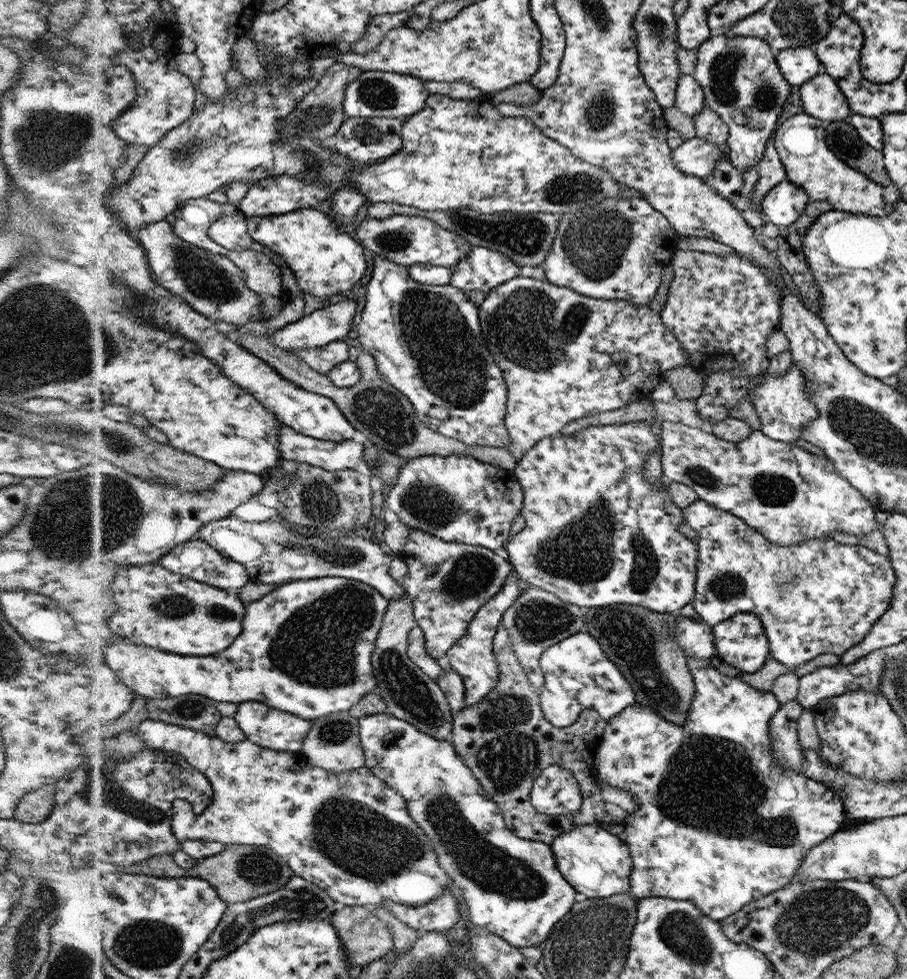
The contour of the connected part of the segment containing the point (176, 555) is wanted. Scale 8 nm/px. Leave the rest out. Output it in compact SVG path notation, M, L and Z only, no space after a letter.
M200 538L192 539L190 542L174 548L159 563L172 572L228 590L239 591L248 586L253 578L248 568L244 567L244 564L227 558L219 549L214 548L211 544Z

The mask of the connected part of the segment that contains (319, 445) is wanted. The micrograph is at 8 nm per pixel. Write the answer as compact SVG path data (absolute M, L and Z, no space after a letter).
M286 424L280 429L280 451L284 460L304 462L332 472L354 469L364 459L364 446L356 440L338 443L316 439Z

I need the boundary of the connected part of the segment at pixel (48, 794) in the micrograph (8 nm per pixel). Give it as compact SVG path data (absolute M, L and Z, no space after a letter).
M45 784L25 794L16 807L14 817L23 823L36 824L46 820L55 805L54 784Z

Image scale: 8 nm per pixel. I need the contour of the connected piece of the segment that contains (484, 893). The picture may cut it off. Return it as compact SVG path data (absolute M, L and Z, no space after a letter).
M388 713L359 719L359 736L366 753L365 766L404 796L410 815L431 840L440 866L462 890L468 905L470 924L502 937L518 950L532 946L542 948L555 930L556 923L570 914L576 904L574 896L577 893L574 885L559 871L551 845L538 840L524 840L508 828L503 814L498 810L499 806L448 741L438 740L414 724Z

